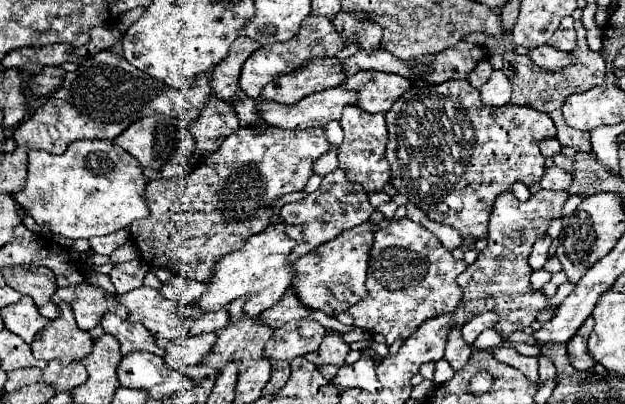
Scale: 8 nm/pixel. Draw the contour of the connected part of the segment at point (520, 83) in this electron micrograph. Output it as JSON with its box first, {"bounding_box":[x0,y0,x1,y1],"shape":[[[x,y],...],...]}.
{"bounding_box":[503,20,605,152],"shape":[[[581,20],[575,22],[575,30],[577,30],[577,44],[571,50],[571,56],[575,58],[573,66],[567,66],[565,70],[559,70],[559,72],[539,70],[539,66],[529,62],[527,56],[519,56],[515,52],[505,52],[505,56],[503,56],[505,58],[503,72],[509,78],[511,86],[513,86],[513,98],[511,98],[513,104],[517,104],[517,106],[533,106],[535,110],[541,110],[541,112],[549,114],[553,118],[555,126],[557,126],[557,140],[563,146],[571,146],[575,150],[589,150],[591,152],[589,132],[575,130],[575,128],[567,126],[567,122],[563,118],[563,112],[561,112],[561,106],[563,106],[565,98],[571,96],[571,92],[585,92],[585,90],[591,90],[591,88],[599,86],[601,82],[605,82],[605,60],[601,58],[599,52],[593,52],[587,46],[585,28],[583,28]]]}

